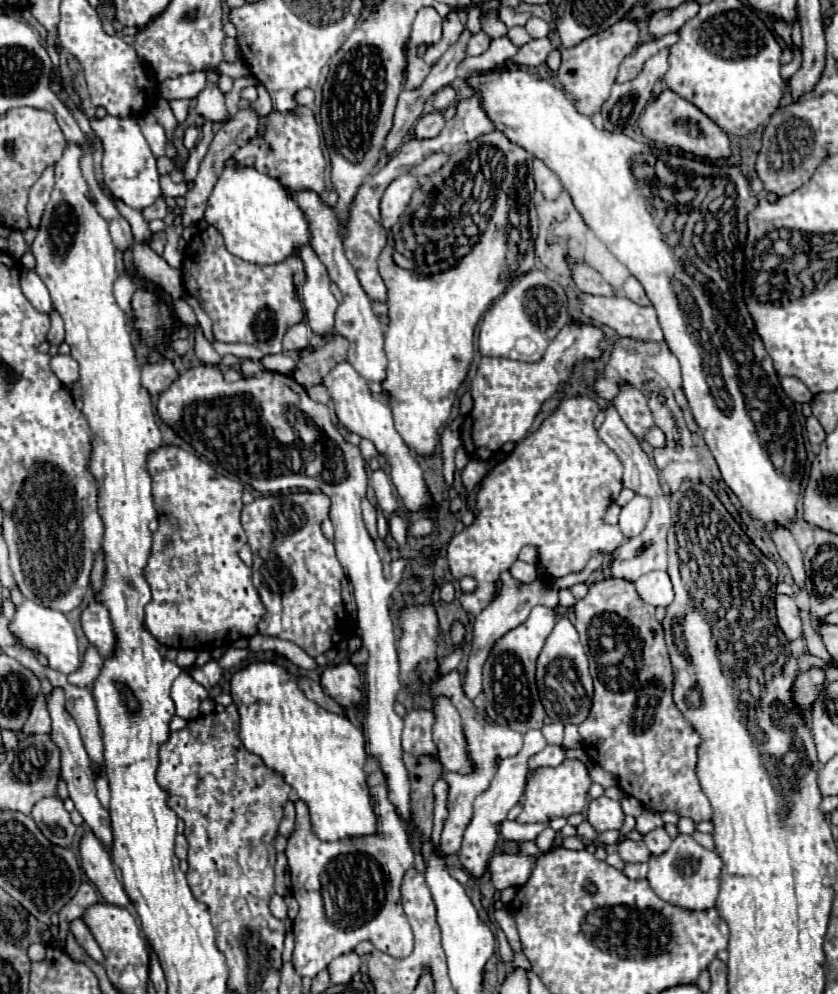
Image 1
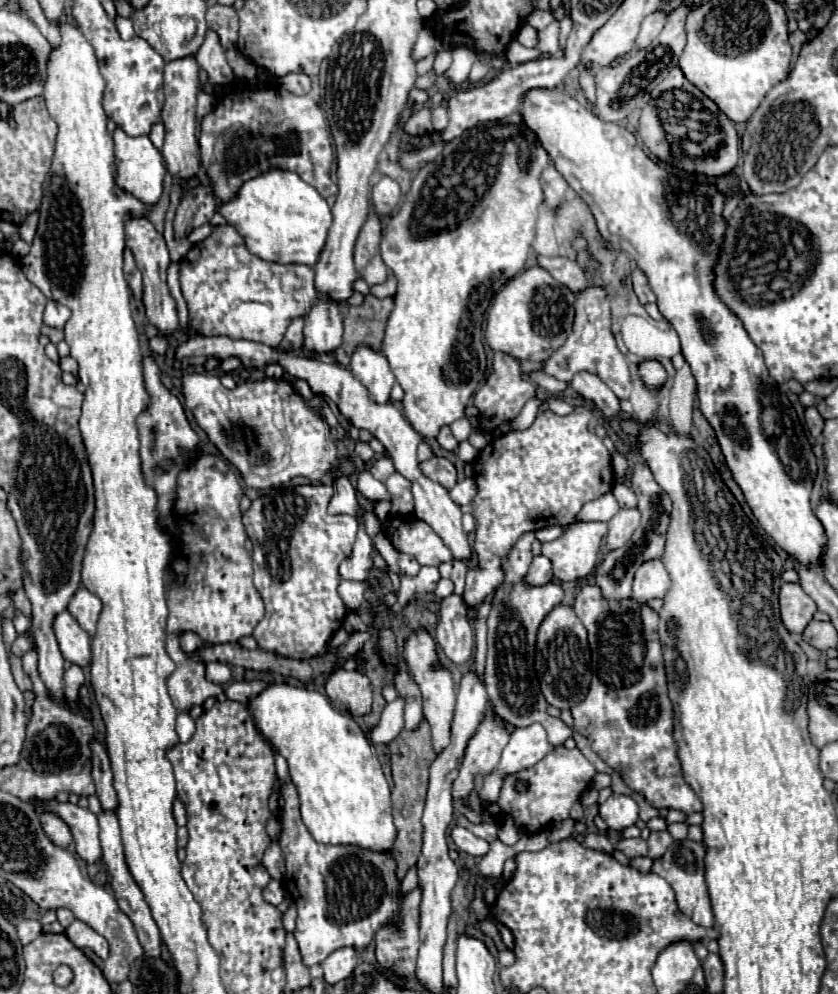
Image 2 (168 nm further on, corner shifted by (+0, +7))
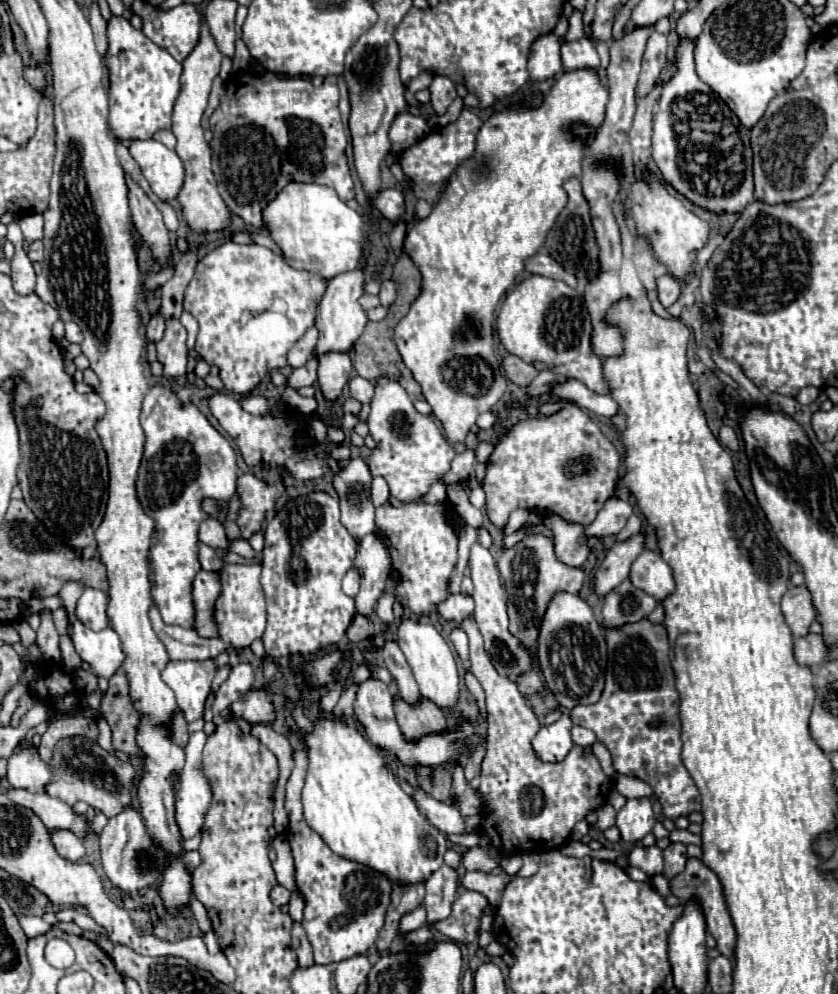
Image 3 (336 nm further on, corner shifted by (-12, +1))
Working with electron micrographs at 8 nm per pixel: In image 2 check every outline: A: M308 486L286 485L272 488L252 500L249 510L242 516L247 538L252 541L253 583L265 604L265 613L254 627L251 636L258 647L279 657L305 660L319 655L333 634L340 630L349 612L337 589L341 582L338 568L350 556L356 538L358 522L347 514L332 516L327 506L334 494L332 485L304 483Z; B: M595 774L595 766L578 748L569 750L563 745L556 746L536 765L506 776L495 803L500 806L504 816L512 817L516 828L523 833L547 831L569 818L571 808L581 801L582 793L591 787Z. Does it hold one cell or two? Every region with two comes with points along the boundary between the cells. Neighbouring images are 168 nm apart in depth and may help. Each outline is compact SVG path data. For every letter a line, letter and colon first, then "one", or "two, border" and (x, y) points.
A: one
B: one

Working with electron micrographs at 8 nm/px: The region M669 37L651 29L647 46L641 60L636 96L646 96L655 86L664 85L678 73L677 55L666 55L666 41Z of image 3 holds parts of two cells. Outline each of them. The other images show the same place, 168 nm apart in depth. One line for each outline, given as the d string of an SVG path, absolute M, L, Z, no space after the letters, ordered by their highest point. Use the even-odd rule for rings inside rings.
M651 29L641 60L636 96L646 96L655 88L655 82L658 80L659 74L669 58L669 54L666 55L666 46L668 46L666 41L668 40L668 36Z
M672 54L667 59L666 64L662 68L658 80L655 82L655 85L660 85L661 87L664 87L664 85L670 81L671 78L674 78L676 76L676 73L678 73L678 67L677 67L678 58L677 55Z

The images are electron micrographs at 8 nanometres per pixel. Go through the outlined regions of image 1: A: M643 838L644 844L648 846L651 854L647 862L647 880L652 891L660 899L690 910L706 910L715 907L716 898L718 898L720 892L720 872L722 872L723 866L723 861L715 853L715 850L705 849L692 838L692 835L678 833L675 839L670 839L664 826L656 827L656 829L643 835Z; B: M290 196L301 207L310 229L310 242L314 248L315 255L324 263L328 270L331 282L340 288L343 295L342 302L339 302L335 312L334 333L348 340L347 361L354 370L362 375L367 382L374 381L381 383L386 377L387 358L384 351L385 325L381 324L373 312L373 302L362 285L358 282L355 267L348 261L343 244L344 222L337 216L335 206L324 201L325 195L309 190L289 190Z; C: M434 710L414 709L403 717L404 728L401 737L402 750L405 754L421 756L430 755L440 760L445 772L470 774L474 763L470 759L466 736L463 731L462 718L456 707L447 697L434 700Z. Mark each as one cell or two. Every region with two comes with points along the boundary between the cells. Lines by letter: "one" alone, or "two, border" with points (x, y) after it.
A: two, border (672, 839), (665, 850), (659, 854), (651, 855)
B: one
C: two, border (433, 711), (434, 721), (431, 732), (433, 743), (437, 747), (437, 757)

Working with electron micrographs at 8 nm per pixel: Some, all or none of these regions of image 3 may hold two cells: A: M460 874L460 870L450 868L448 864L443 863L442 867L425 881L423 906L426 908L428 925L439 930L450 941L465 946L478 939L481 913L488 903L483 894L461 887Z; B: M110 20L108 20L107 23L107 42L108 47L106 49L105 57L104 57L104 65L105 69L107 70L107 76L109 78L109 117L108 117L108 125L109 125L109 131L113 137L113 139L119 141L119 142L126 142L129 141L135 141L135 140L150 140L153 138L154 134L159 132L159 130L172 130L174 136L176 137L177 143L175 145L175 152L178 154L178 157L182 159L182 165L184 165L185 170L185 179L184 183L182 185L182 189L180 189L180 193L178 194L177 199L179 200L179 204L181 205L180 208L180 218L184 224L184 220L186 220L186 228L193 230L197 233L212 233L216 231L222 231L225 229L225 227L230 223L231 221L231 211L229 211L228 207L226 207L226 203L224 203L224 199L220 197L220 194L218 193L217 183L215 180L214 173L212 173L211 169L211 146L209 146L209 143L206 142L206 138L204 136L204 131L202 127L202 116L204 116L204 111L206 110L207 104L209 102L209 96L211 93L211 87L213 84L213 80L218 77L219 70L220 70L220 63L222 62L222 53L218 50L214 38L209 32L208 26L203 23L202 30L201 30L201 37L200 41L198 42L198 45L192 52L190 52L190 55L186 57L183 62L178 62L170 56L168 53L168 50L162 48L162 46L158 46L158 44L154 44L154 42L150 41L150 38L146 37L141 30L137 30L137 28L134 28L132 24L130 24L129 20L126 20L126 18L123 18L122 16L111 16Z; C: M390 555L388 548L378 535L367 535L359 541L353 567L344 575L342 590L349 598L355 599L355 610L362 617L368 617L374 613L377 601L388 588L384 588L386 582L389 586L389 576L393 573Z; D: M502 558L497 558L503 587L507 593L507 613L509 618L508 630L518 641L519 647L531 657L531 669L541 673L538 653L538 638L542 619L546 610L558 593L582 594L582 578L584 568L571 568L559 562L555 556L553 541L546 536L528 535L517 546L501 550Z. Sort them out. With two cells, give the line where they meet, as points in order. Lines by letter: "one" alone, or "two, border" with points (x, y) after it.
A: two, border (461, 887), (457, 891), (457, 896), (451, 905), (449, 915), (432, 926)
B: two, border (181, 62), (179, 89), (173, 103), (170, 120), (171, 128)
C: two, border (352, 567), (358, 577), (358, 591), (355, 598)
D: one

